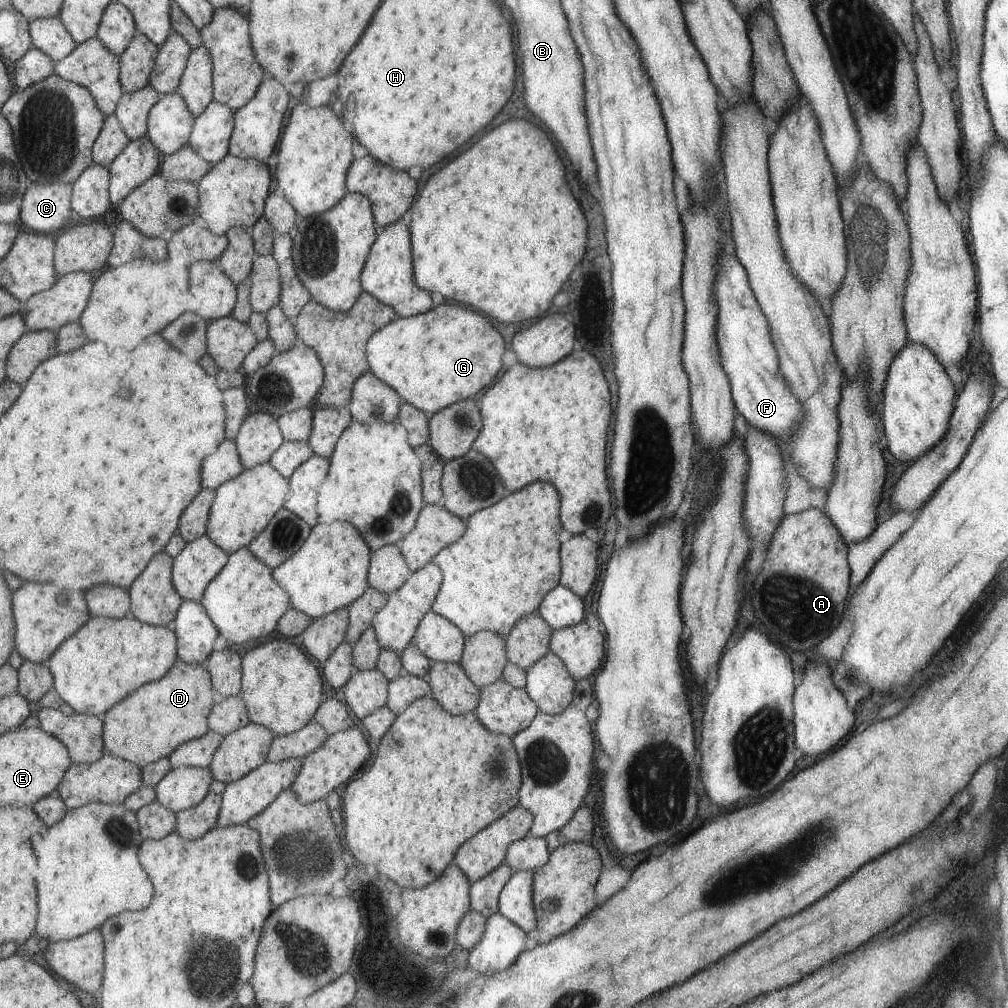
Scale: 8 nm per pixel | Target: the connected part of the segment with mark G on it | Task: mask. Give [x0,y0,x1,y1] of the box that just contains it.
[365,303,503,416]

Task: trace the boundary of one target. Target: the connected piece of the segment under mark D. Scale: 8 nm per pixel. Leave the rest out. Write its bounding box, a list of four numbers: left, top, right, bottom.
[100,658,216,768]

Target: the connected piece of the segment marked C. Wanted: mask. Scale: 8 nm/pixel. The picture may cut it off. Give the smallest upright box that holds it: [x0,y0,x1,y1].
[19,183,73,232]

